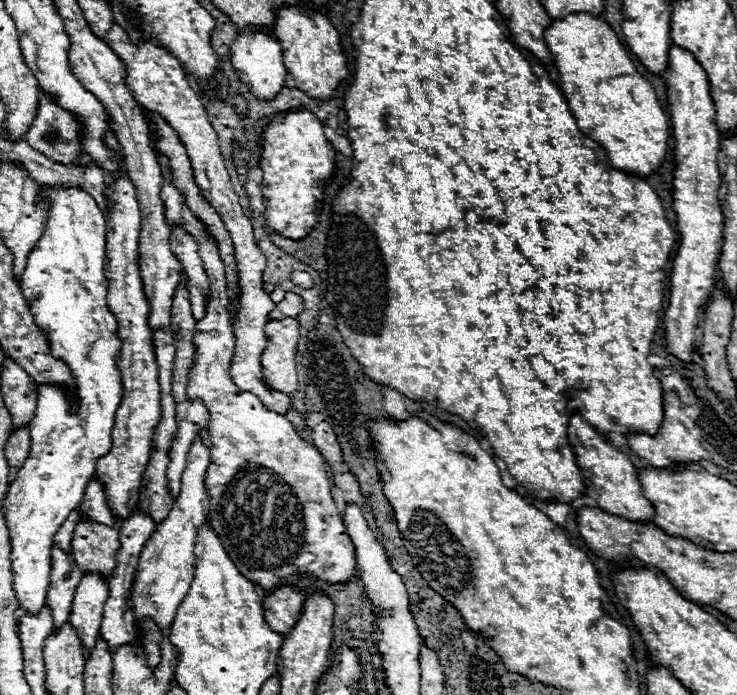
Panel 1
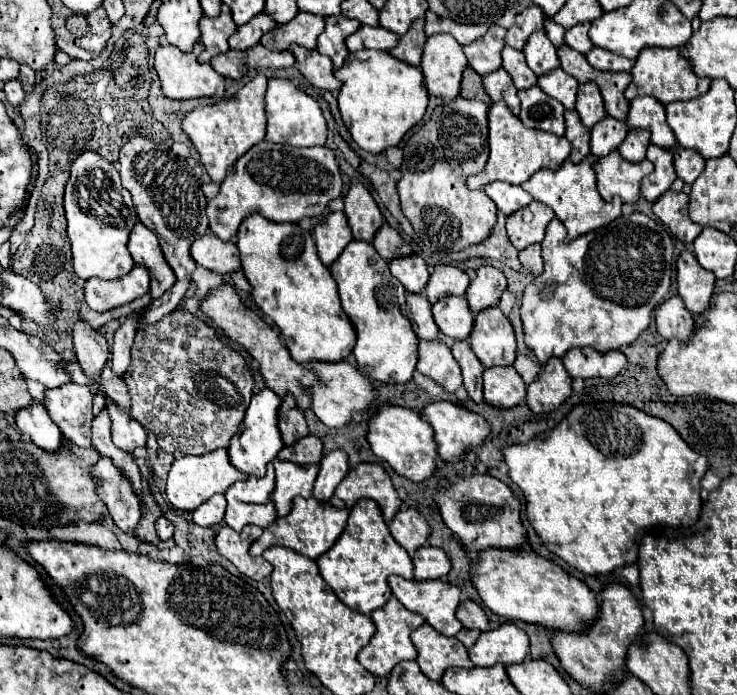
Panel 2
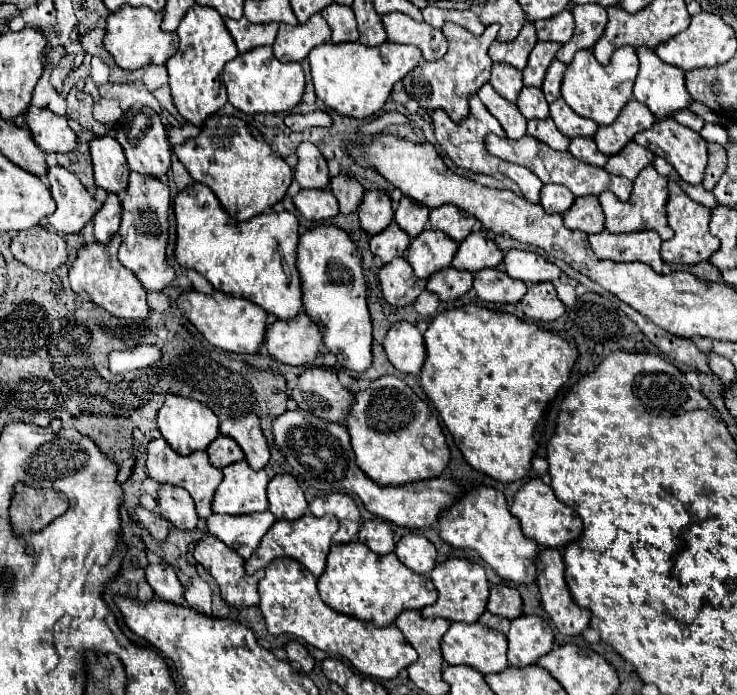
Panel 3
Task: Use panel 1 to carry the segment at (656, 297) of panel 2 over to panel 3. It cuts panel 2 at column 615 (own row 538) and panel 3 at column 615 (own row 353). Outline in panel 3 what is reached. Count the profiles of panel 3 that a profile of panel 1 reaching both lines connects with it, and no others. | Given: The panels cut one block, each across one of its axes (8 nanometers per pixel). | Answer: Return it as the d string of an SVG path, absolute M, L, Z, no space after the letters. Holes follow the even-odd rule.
M648 166L638 174L628 202L620 202L612 192L602 192L598 198L606 216L608 232L620 234L620 232L636 232L636 230L656 230L662 240L670 240L674 236L672 228L666 222L666 210L664 210L666 200L668 200L668 180L660 176L654 166Z

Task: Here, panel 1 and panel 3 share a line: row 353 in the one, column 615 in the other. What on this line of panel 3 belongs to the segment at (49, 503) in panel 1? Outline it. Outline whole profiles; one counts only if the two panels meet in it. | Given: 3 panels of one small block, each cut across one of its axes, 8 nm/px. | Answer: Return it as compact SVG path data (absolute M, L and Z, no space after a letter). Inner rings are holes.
M628 46L618 48L606 66L594 58L592 50L580 50L568 64L568 70L564 74L562 98L578 116L590 118L600 126L612 124L620 114L620 110L624 108L624 104L632 98L636 74L638 74L638 56L634 48Z

